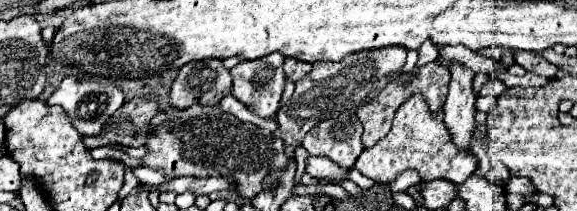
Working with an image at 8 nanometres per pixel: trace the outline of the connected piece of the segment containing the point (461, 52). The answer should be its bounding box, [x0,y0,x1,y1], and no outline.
[439,46,505,74]

